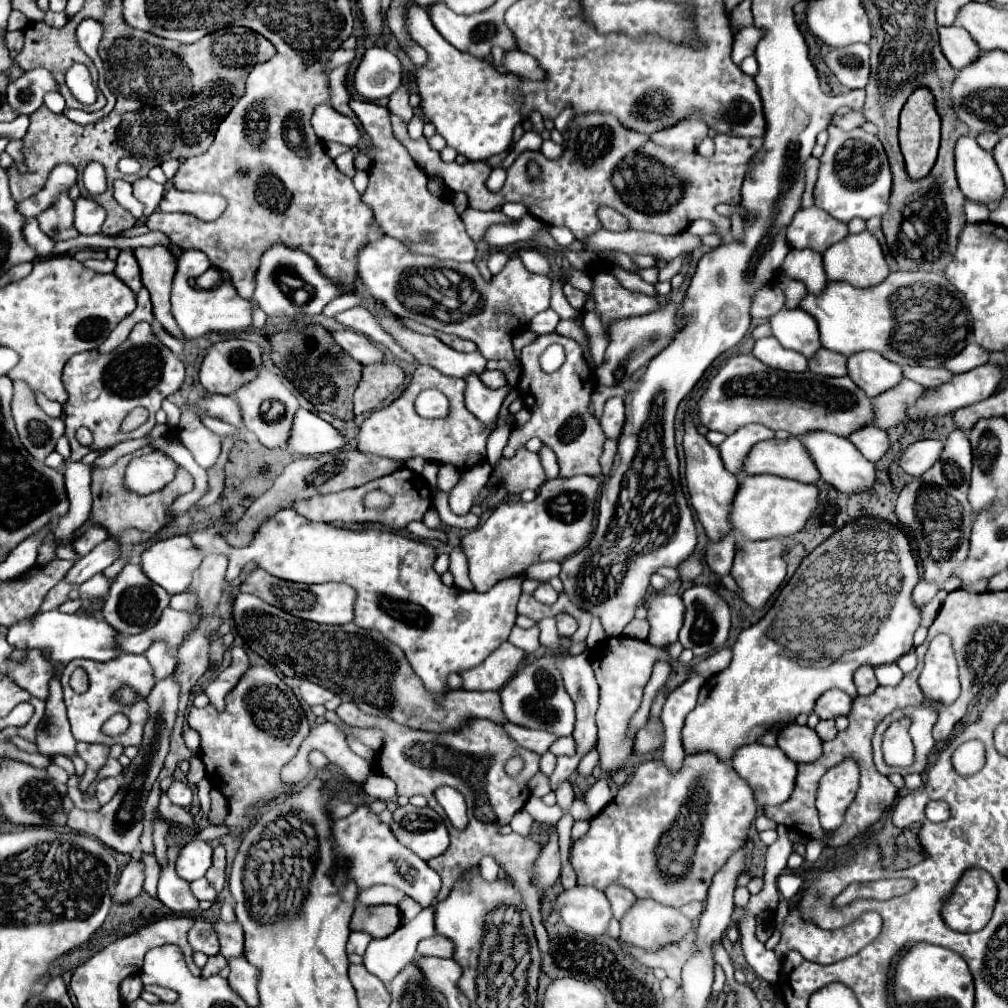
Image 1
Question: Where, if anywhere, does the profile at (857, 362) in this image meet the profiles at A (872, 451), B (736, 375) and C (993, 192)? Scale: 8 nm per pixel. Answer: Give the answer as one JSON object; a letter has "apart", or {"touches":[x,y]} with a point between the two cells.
{"A":"apart","B":{"touches":[859,386]},"C":"apart"}

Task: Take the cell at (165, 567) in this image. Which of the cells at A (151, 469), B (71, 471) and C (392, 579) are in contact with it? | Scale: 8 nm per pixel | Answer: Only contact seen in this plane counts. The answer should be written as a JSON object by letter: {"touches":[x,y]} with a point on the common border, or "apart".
{"A":"apart","B":"apart","C":{"touches":[196,546]}}

